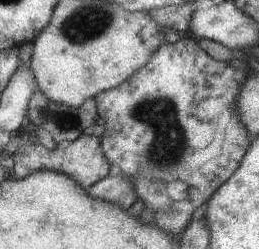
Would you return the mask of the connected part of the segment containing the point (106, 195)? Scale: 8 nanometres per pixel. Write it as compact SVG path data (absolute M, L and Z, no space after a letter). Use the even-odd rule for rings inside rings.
M116 172L100 179L100 181L96 181L86 190L86 193L92 199L116 203L122 209L131 207L136 201L134 187L126 177L122 177Z

